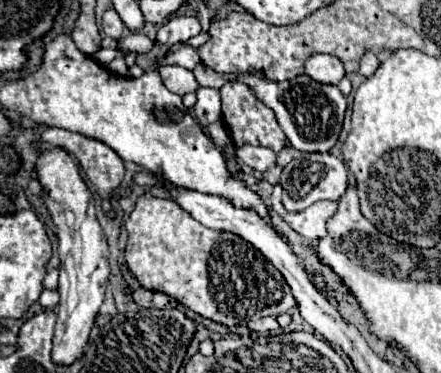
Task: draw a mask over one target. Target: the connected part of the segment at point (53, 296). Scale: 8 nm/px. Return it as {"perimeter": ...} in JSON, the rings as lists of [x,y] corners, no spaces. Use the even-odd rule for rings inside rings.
{"perimeter":[[[43,291],[41,297],[39,297],[39,303],[45,307],[45,309],[55,309],[57,303],[59,303],[59,293],[57,291]]]}

